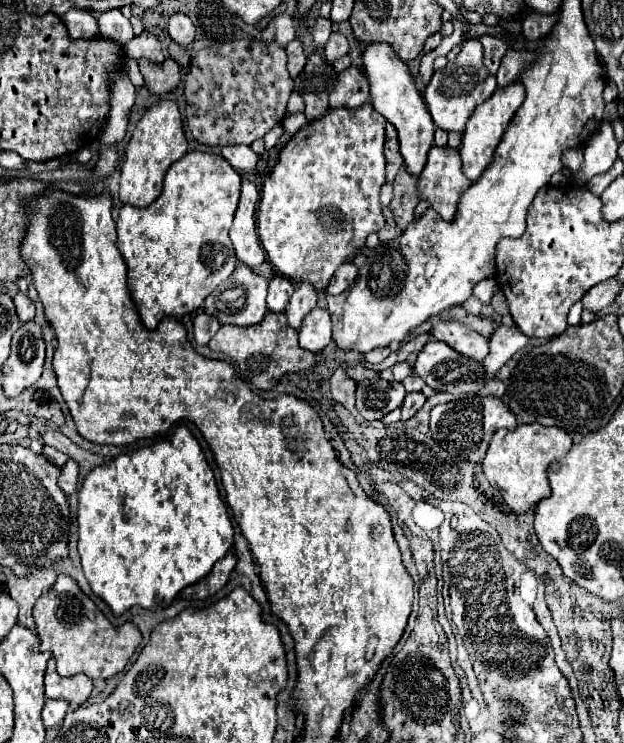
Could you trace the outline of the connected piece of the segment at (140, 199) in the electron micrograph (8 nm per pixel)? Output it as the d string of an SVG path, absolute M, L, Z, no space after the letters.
M163 100L155 106L151 106L143 118L137 122L133 136L125 148L125 160L121 170L121 188L119 188L119 200L123 204L131 206L149 206L159 194L163 186L163 176L167 168L177 162L187 152L187 138L183 132L181 112L177 102Z

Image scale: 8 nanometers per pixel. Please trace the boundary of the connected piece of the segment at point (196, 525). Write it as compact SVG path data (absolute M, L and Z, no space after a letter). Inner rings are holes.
M179 426L175 430L175 434L171 438L167 438L165 442L139 448L133 454L123 454L123 456L115 458L113 462L103 464L103 466L97 466L95 470L91 470L91 474L83 482L83 488L79 490L79 514L77 514L77 522L79 522L79 554L81 554L81 564L83 564L85 578L89 580L91 590L117 616L123 614L125 610L129 610L131 606L157 608L159 604L171 602L177 596L177 592L181 592L185 586L191 586L197 580L201 580L205 574L209 574L209 570L213 568L213 564L217 560L221 560L233 548L233 526L231 526L231 520L227 516L227 508L225 508L225 504L223 504L223 500L219 496L219 488L217 488L217 482L215 482L213 470L205 462L205 456L203 456L203 450L201 450L199 442L193 438L191 430L185 428L185 426Z

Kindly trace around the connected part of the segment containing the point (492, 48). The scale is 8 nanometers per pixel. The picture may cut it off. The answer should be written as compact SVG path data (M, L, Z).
M481 36L479 40L485 48L483 50L483 66L489 70L489 74L495 74L499 64L501 64L501 58L503 58L505 50L509 48L509 44L499 40L499 38L493 38L493 36Z

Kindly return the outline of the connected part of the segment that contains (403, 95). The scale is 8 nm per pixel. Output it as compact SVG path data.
M385 42L367 44L365 50L361 52L361 60L363 60L363 70L367 74L367 80L371 84L371 104L379 114L383 114L385 120L389 120L395 126L395 130L399 134L405 168L413 176L417 176L421 172L421 166L425 166L427 152L433 146L431 134L435 132L435 124L423 102L423 96L417 92L407 64L401 62L393 54L393 48L389 44L385 44Z

